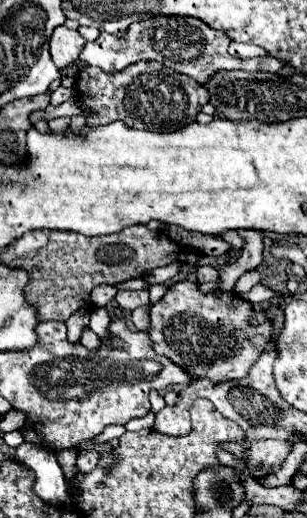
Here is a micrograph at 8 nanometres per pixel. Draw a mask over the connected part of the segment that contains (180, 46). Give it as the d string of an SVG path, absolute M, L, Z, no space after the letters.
M151 17L151 19L145 19L145 21L137 21L129 27L127 35L125 37L113 37L113 35L107 35L107 33L101 33L99 39L91 41L91 43L85 43L79 59L85 61L87 65L95 65L95 67L101 67L105 73L117 73L117 71L123 71L125 67L129 67L131 63L137 63L137 61L149 61L149 59L155 59L159 63L163 63L165 67L177 71L177 73L185 73L189 77L193 77L197 83L205 85L205 81L209 79L209 75L213 75L215 71L221 71L221 69L245 69L245 71L271 71L271 73L277 73L283 69L283 63L275 57L255 57L255 59L237 59L233 55L229 55L227 47L229 47L231 39L209 27L205 21L197 19L197 17Z

